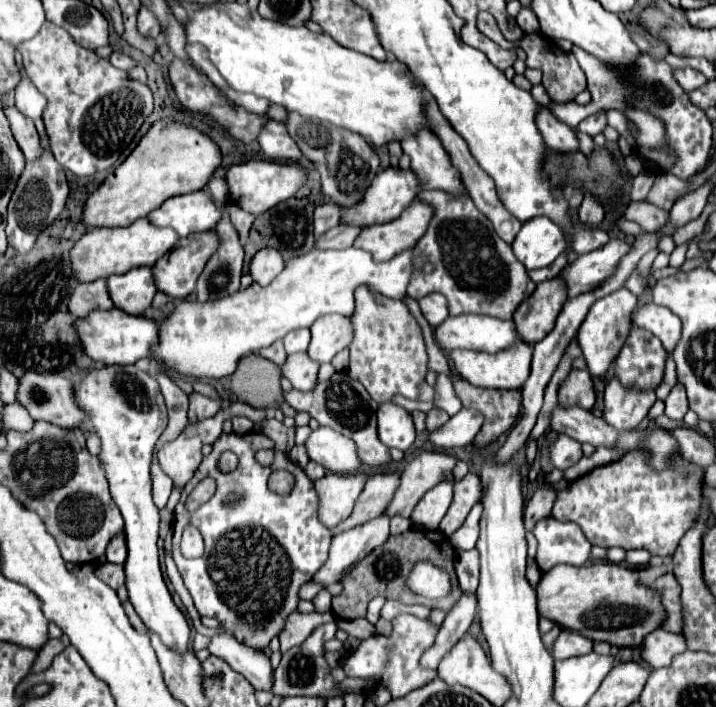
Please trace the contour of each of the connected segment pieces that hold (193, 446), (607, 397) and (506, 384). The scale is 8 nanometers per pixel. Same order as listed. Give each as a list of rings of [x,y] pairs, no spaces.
[[[234,402],[228,410],[220,410],[214,418],[202,420],[202,422],[198,422],[198,424],[194,424],[194,426],[188,424],[186,430],[184,430],[176,440],[168,442],[168,444],[158,452],[160,466],[162,466],[162,470],[174,480],[174,486],[178,486],[178,488],[184,488],[184,486],[186,486],[186,482],[194,476],[196,468],[198,468],[200,462],[202,462],[202,452],[200,452],[202,446],[204,446],[204,444],[214,444],[214,442],[218,440],[220,432],[222,432],[224,420],[230,420],[232,416],[246,416],[246,418],[250,418],[254,424],[258,424],[258,422],[266,420],[266,410],[264,410],[264,408],[252,408],[250,404],[244,404],[244,402]]]
[[[610,378],[604,390],[604,420],[618,430],[632,430],[646,418],[654,402],[654,392],[624,388],[620,380]]]
[[[516,344],[516,348],[508,348],[508,352],[474,352],[474,350],[452,350],[450,360],[456,368],[456,372],[466,378],[470,384],[484,386],[484,388],[522,388],[524,380],[530,372],[530,360],[532,360],[532,346],[530,344]]]

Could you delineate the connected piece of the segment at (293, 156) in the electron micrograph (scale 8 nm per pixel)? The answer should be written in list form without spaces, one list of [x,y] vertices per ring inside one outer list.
[[[268,120],[264,124],[264,128],[258,136],[258,142],[260,142],[264,158],[268,158],[268,160],[292,160],[292,162],[302,160],[300,148],[290,138],[284,124],[280,124],[276,120]]]

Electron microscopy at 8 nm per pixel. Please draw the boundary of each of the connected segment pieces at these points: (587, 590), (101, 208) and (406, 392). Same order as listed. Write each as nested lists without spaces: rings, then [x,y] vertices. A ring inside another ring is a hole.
[[[560,564],[552,572],[542,574],[536,594],[540,616],[594,642],[608,642],[618,648],[640,646],[644,636],[666,620],[660,596],[640,582],[638,572],[614,564]]]
[[[174,120],[156,122],[132,154],[116,168],[116,172],[106,176],[106,180],[88,196],[82,212],[82,224],[86,228],[100,226],[128,226],[138,218],[144,218],[158,208],[164,200],[180,194],[190,194],[202,190],[212,172],[220,166],[222,154],[218,146],[186,124]]]
[[[368,286],[356,288],[356,310],[352,314],[354,340],[350,344],[348,374],[358,380],[378,402],[388,402],[394,394],[410,400],[418,398],[418,384],[426,378],[426,346],[418,322],[400,300],[376,296]]]

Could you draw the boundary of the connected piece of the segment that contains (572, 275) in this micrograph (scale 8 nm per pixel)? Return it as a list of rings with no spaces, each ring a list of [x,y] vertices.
[[[610,240],[604,248],[598,248],[588,254],[580,254],[574,262],[570,262],[560,276],[566,282],[568,300],[600,286],[608,276],[614,274],[620,258],[628,250],[630,250],[628,242]]]

